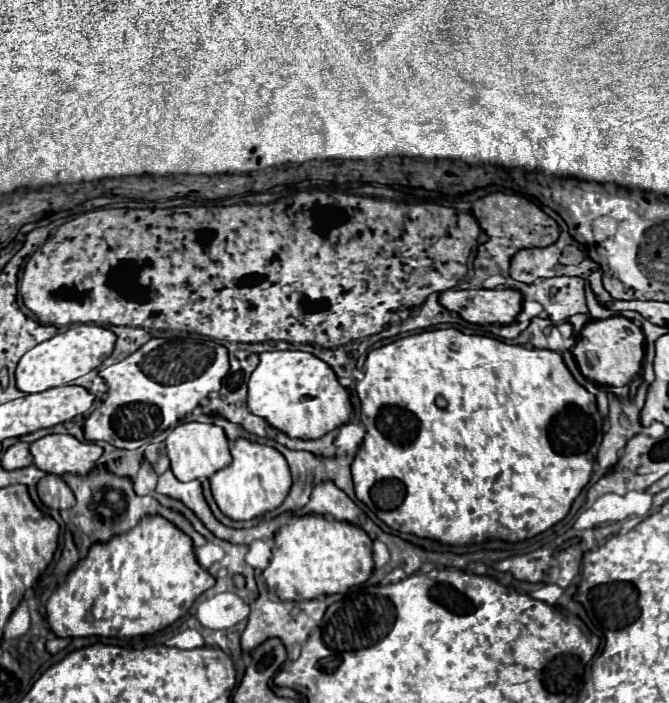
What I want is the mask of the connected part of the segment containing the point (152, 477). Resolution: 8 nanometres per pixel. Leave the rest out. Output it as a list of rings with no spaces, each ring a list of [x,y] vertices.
[[[143,461],[141,463],[141,469],[135,477],[135,493],[137,495],[151,495],[155,491],[155,485],[157,485],[157,473],[153,471],[151,463],[149,461]]]

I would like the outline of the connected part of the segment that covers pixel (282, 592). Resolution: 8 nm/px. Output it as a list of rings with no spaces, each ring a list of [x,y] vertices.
[[[323,515],[295,517],[275,533],[273,557],[269,567],[263,571],[263,577],[269,591],[283,601],[347,593],[351,587],[369,579],[373,571],[371,545],[373,541],[369,535],[351,523]]]

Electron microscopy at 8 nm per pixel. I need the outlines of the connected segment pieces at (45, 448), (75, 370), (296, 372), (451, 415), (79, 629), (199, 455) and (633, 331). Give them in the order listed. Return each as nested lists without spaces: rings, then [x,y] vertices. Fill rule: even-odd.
[[[47,435],[31,443],[35,467],[53,475],[87,475],[95,467],[101,453],[103,449],[99,445],[81,443],[73,435]]]
[[[71,325],[65,333],[59,333],[31,351],[27,351],[15,371],[15,381],[17,389],[23,393],[41,393],[53,387],[61,387],[71,383],[77,377],[87,375],[89,371],[97,369],[111,353],[115,347],[115,333],[99,327],[99,325]]]
[[[267,351],[249,379],[247,405],[253,415],[263,417],[275,429],[297,439],[321,439],[349,421],[351,401],[339,385],[333,369],[311,353]]]
[[[435,329],[417,335],[401,337],[389,345],[373,349],[363,365],[363,379],[357,383],[357,395],[361,399],[361,423],[367,429],[363,445],[351,465],[355,481],[355,495],[365,503],[387,527],[411,533],[421,539],[433,539],[445,545],[469,545],[483,543],[487,539],[501,539],[507,543],[519,543],[531,539],[555,523],[559,523],[571,509],[575,497],[589,483],[593,461],[601,445],[601,415],[597,411],[595,395],[583,389],[569,373],[563,357],[547,349],[527,349],[521,345],[509,345],[493,337],[465,335],[457,329]],[[437,397],[447,399],[447,409],[435,405]]]
[[[155,515],[143,517],[137,527],[127,531],[125,535],[113,537],[109,543],[97,543],[89,549],[89,555],[79,563],[77,569],[69,573],[69,579],[57,587],[57,591],[49,597],[47,621],[51,631],[57,637],[137,637],[137,635],[153,635],[179,617],[183,617],[193,601],[207,589],[215,585],[215,577],[203,569],[193,553],[191,539],[181,533],[173,523]]]
[[[181,423],[165,439],[165,445],[167,445],[167,455],[171,459],[171,471],[179,481],[209,479],[213,473],[217,473],[219,469],[223,469],[231,463],[229,439],[225,437],[225,431],[217,425]]]
[[[615,315],[603,321],[589,321],[581,329],[577,343],[571,351],[581,373],[589,381],[595,381],[607,387],[623,387],[623,385],[629,385],[631,379],[641,371],[643,343],[645,343],[643,331],[633,321],[621,315]]]

